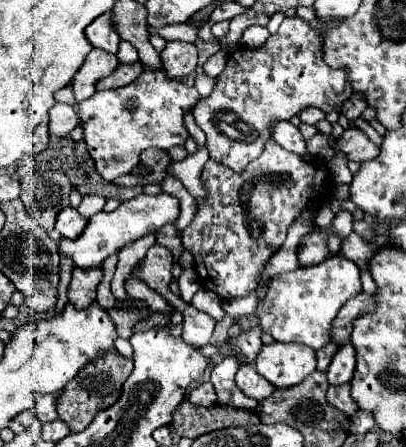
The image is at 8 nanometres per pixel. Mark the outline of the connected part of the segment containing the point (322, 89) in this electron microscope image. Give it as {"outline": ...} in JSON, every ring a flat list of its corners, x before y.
{"outline":[[299,16,285,18,279,26,279,32,275,36,269,36,269,40,257,48,245,48,239,46,235,52,227,56,225,70,215,78,215,88,209,98,203,98,195,104,193,116,197,120,197,126,207,136,207,148,209,156,213,160,223,162,231,170,243,170,247,164,263,152,263,146,267,142,267,126,271,122,289,120,291,116,299,114,303,108,315,106,325,112,341,110,343,102,351,98,351,86,345,70,335,70,323,60,323,38,315,34,315,30,309,26,309,22,301,20]]}

